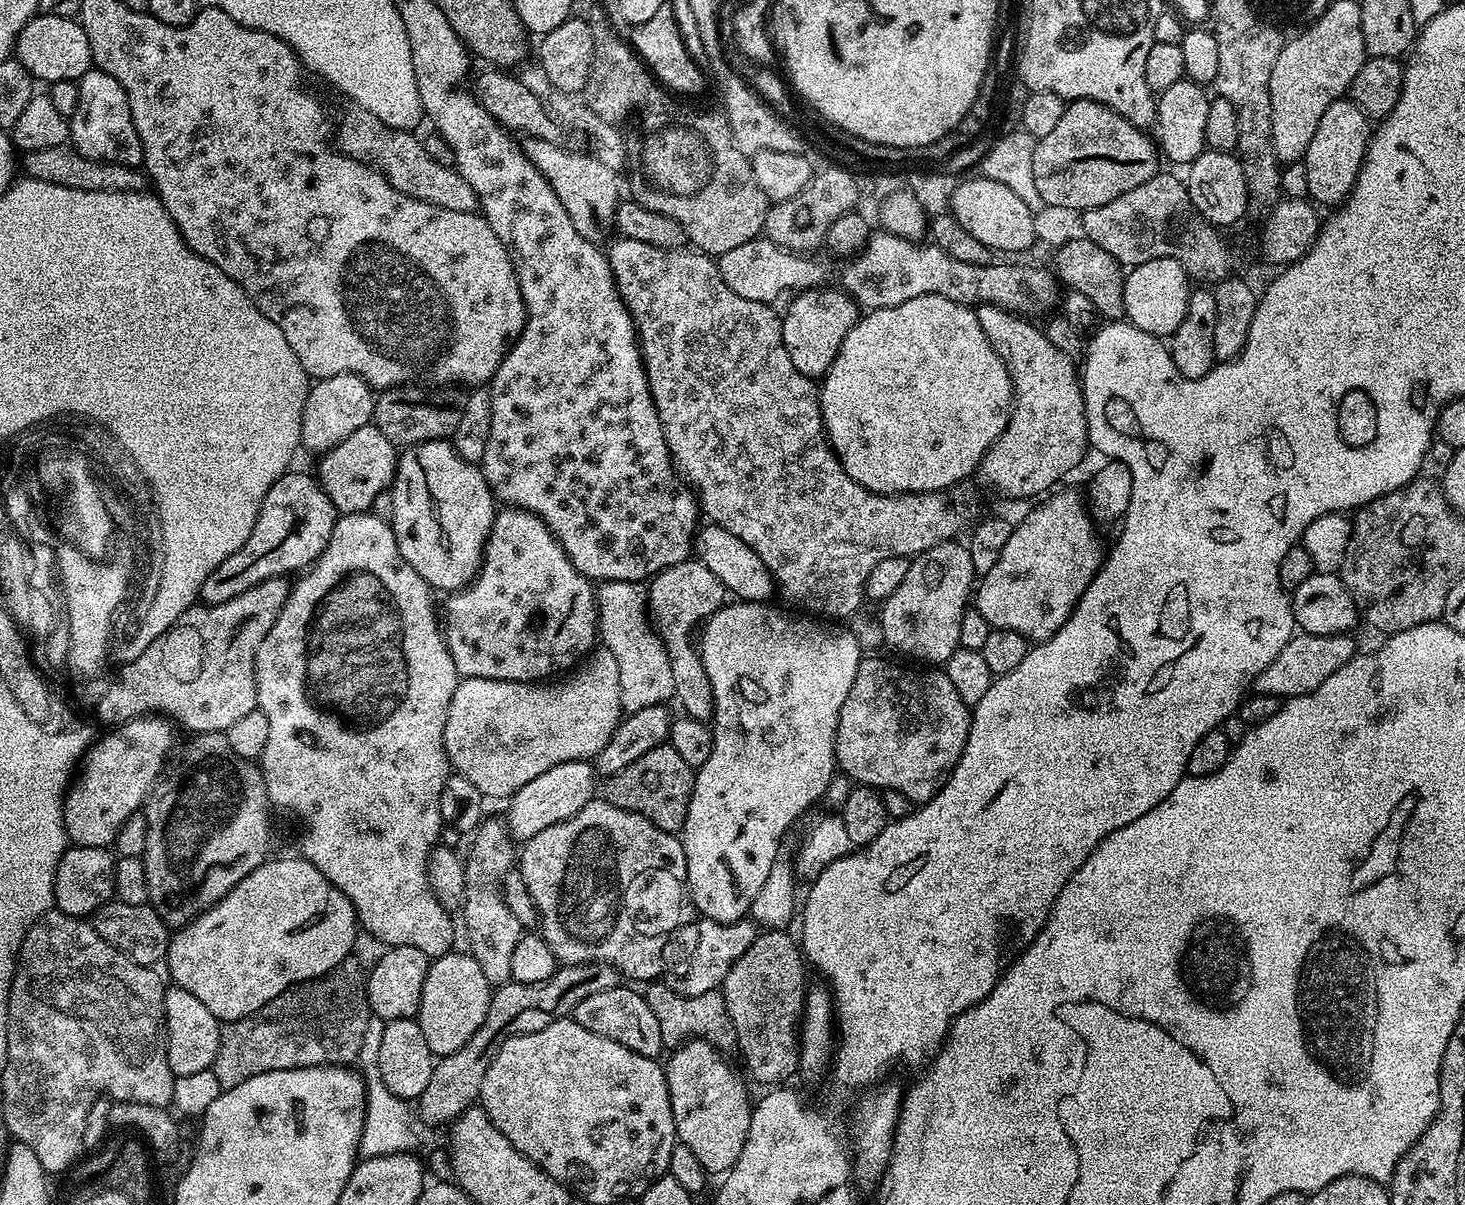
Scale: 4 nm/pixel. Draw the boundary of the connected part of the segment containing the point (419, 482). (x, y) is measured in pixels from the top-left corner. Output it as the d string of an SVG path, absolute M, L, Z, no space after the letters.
M448 440L413 444L399 453L391 496L390 523L402 558L433 590L455 594L467 588L484 563L484 547L498 511L483 471L461 458Z

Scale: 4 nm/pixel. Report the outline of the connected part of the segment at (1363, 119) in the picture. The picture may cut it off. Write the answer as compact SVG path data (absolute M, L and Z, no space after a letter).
M1341 98L1326 106L1326 114L1322 114L1322 122L1318 122L1318 130L1314 130L1314 138L1310 138L1310 146L1302 161L1303 187L1317 205L1339 206L1348 199L1360 173L1369 139L1370 118L1352 99Z

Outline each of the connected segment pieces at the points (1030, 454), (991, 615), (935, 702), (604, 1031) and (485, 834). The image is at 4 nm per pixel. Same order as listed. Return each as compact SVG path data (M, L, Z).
M981 304L975 309L978 326L986 334L986 342L1002 358L1006 370L1012 379L1012 412L1008 415L1006 430L990 446L990 450L980 460L978 476L981 476L990 487L1012 500L1024 500L1027 496L1039 497L1056 484L1067 472L1072 472L1080 464L1084 451L1089 451L1086 410L1084 409L1084 390L1077 365L1046 334L1035 328L1023 315L999 308L997 304Z
M1053 491L1044 498L1049 500L1041 499L1041 504L1021 524L1017 523L1013 527L1006 546L1003 546L998 556L998 562L995 562L989 573L979 577L974 588L975 611L986 618L991 628L1014 630L1030 642L1049 640L1068 621L1086 586L1090 586L1106 559L1106 544L1096 537L1097 525L1085 497L1081 493L1079 496L1076 492L1060 491Z
M876 654L865 655L854 674L854 686L850 686L846 702L842 702L836 731L836 762L849 781L873 790L901 792L916 806L927 804L938 794L962 758L972 725L970 706L954 690L946 672L924 671L928 672L915 672L912 668L879 660Z
M617 986L602 990L602 994L590 994L590 998L582 998L582 1002L578 1002L578 1006L572 1011L571 1019L594 1034L626 1046L626 1050L634 1050L634 1054L659 1057L659 1052L665 1051L666 1045L662 1042L662 1029L658 1026L658 1018L654 1018L643 994L624 987Z
M485 819L476 829L471 840L472 849L469 850L468 856L466 852L463 857L464 873L468 883L462 909L464 932L468 935L466 948L474 958L474 962L482 966L482 974L486 974L488 983L499 986L512 980L510 962L514 955L514 946L518 946L520 941L522 929L518 918L510 910L510 906L506 906L497 886L503 883L508 872L513 871L518 860L518 852L514 847L508 825L503 819Z

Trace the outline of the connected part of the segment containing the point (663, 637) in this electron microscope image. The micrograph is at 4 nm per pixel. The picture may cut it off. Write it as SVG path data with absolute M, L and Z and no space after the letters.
M689 558L687 560L683 560L682 562L678 562L674 566L670 566L669 568L664 568L659 572L658 575L651 577L650 583L647 585L648 591L648 602L647 602L647 615L650 617L650 624L652 628L655 629L655 632L659 636L661 642L665 646L665 650L668 651L669 662L671 673L674 676L674 692L675 699L680 699L680 704L682 707L683 715L692 716L696 720L702 720L705 722L711 721L712 719L712 691L710 690L710 678L706 678L706 666L702 666L702 658L700 657L697 645L694 643L694 636L692 640L692 631L697 628L701 622L707 621L708 617L712 615L712 613L717 612L719 608L724 607L726 603L726 589L722 582L718 582L718 578L714 578L714 573L711 570L706 570L706 566L702 566L702 562L695 558Z

